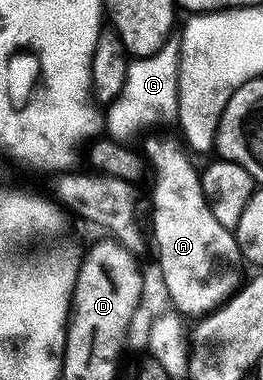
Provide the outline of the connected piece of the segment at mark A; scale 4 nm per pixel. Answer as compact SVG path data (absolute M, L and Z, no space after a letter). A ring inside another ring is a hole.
M151 137L144 143L143 149L147 152L147 155L145 154L146 160L151 160L151 169L155 172L155 186L151 189L151 237L155 240L156 251L159 252L159 273L163 276L163 285L167 288L167 293L171 296L172 303L176 305L172 306L174 306L180 314L186 315L188 318L190 318L189 316L195 317L194 319L202 318L204 315L218 309L232 293L240 288L241 280L239 281L239 273L231 266L237 263L240 264L241 254L239 252L239 245L235 241L234 232L225 227L221 227L221 223L217 223L217 218L213 216L213 211L209 207L209 203L203 194L203 179L200 170L198 168L195 170L195 165L190 161L192 158L189 156L184 142L179 139L174 141L171 137Z

